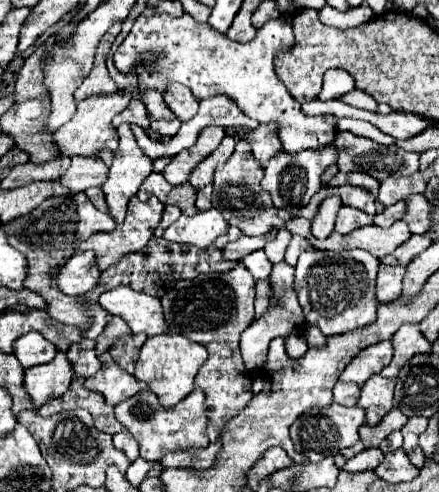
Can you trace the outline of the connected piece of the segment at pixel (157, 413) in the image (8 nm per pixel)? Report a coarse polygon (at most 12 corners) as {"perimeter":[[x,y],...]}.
{"perimeter":[[151,390],[117,404],[115,416],[141,458],[201,448],[203,392],[173,408]]}

